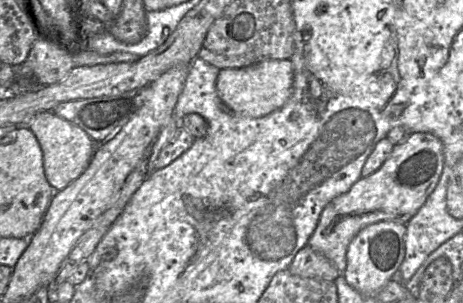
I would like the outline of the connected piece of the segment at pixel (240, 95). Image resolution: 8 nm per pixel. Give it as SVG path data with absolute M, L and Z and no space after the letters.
M269 59L242 68L220 69L216 89L231 110L252 118L266 116L285 105L293 87L293 64L290 59Z

